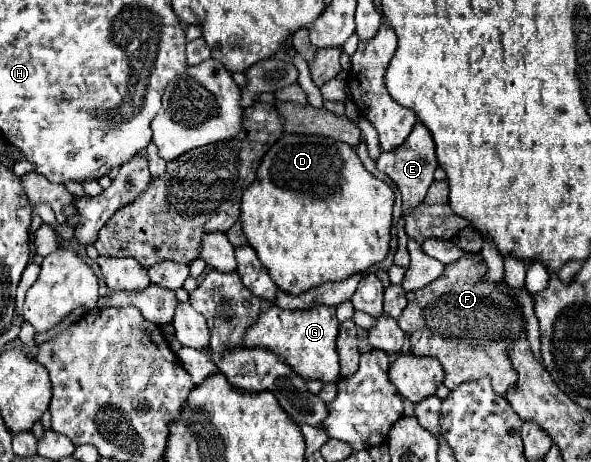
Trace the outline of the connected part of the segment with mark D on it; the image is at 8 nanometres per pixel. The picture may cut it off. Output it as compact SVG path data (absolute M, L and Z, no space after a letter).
M285 133L263 155L255 181L243 193L241 225L275 285L291 295L299 295L327 281L343 281L353 273L367 273L383 261L391 239L391 209L391 187L363 169L351 145L321 135Z

